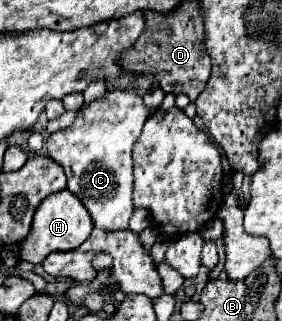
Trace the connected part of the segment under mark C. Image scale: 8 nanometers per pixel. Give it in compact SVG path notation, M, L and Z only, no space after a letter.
M107 84L101 100L83 108L75 122L49 136L47 152L67 174L67 190L79 196L93 218L95 228L125 230L133 214L133 144L137 142L151 110L133 90L119 90Z

